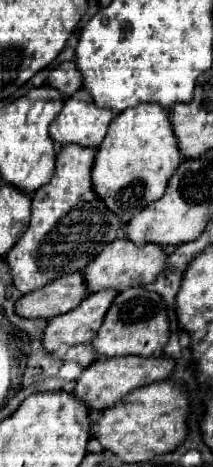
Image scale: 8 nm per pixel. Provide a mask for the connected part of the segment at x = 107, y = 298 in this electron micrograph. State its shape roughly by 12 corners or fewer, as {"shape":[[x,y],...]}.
{"shape":[[114,291],[86,295],[70,313],[52,317],[44,351],[90,343]]}

